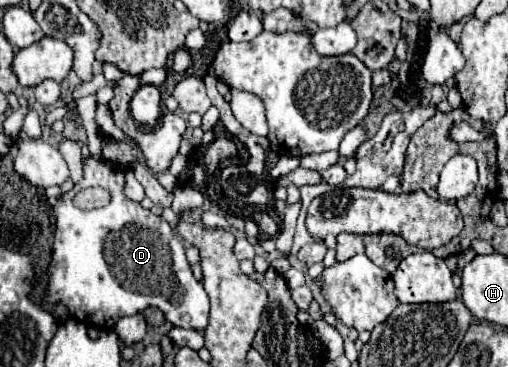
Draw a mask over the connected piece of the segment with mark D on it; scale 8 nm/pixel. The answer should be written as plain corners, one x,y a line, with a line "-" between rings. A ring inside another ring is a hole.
92,157
82,159
84,177
74,185
70,193
64,193
62,199
54,205
56,213
56,235
54,235
54,253
50,263
50,281
46,301
64,303
74,319
84,319
86,325
96,325
98,329
112,329
118,319
126,315
142,313
146,307
160,307
166,319
182,329
204,331
208,325
208,295
200,281
194,279
192,269
184,255
182,237
172,231
172,227
162,219
152,215
148,209
142,209
140,203
134,203
124,197
124,175
126,169
118,163
96,161
-
84,187
104,187
112,193
112,201
106,207
82,211
74,207
72,195

